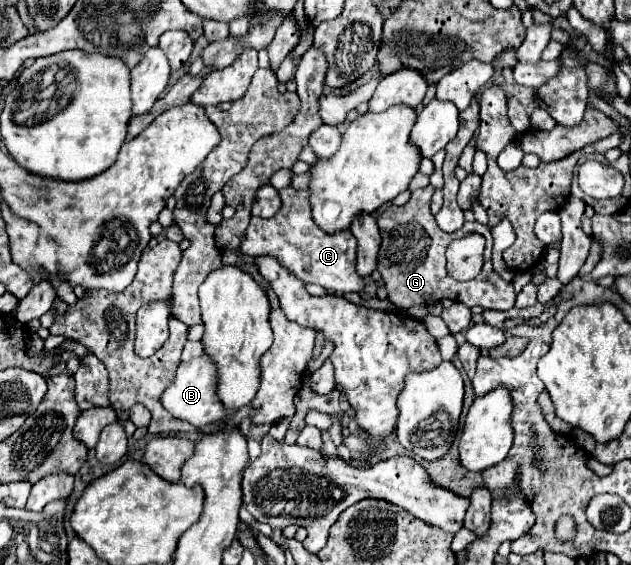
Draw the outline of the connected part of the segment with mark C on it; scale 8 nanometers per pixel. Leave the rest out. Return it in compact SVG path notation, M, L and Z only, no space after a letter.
M293 186L281 190L283 206L273 218L251 216L249 228L241 238L241 252L249 256L273 256L281 266L289 268L293 276L305 284L319 284L333 292L361 292L365 282L355 272L357 262L357 240L351 230L341 230L341 234L325 234L311 216L309 210L309 190L295 190Z

